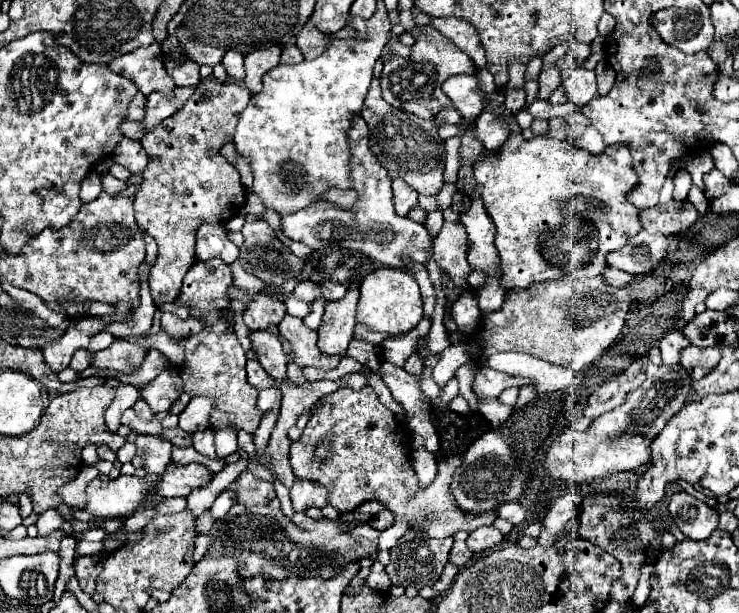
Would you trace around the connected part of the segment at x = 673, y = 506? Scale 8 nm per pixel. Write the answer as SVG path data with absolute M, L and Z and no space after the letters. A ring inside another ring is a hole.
M677 491L671 495L669 513L677 527L693 541L707 539L717 529L719 521L717 509L709 507L705 501L695 499L685 491Z

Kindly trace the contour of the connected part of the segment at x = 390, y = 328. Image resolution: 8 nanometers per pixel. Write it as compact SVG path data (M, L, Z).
M379 269L367 275L361 283L361 297L357 303L357 319L373 331L401 335L411 331L421 319L421 293L415 277L403 269Z

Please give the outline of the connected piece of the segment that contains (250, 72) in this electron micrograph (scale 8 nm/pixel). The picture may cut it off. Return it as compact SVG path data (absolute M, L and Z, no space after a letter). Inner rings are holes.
M273 45L269 49L257 49L251 51L245 57L245 85L249 87L251 93L259 93L261 91L261 77L271 71L273 67L279 65L279 55L281 55L281 47Z

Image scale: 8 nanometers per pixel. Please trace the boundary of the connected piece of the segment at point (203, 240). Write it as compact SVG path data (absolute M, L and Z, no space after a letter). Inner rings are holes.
M203 223L199 225L195 237L197 237L195 255L199 261L221 257L225 263L231 265L239 257L239 247L231 243L231 239L227 237L227 229L223 225Z

